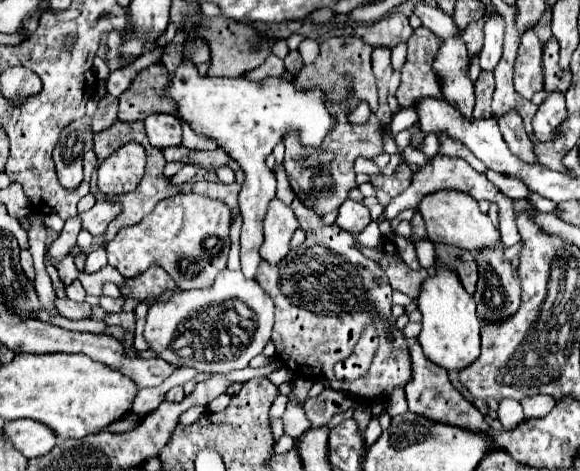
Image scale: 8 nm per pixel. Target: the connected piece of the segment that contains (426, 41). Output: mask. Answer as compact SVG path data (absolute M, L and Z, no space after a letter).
M418 27L406 45L408 57L406 65L402 67L402 83L396 91L398 103L402 107L410 107L412 99L420 99L422 95L442 97L436 75L432 75L432 59L440 47L438 38L429 29Z

